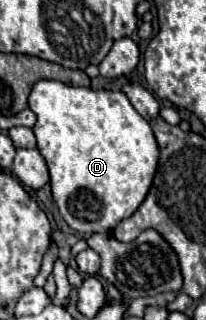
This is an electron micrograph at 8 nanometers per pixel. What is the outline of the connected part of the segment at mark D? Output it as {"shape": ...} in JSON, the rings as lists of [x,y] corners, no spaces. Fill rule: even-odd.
{"shape":[[[59,81],[35,83],[29,95],[29,109],[37,115],[33,127],[37,149],[47,161],[53,199],[57,201],[65,223],[79,235],[111,233],[119,221],[129,219],[139,209],[153,183],[159,163],[159,147],[151,125],[131,107],[125,93],[69,87]]]}

